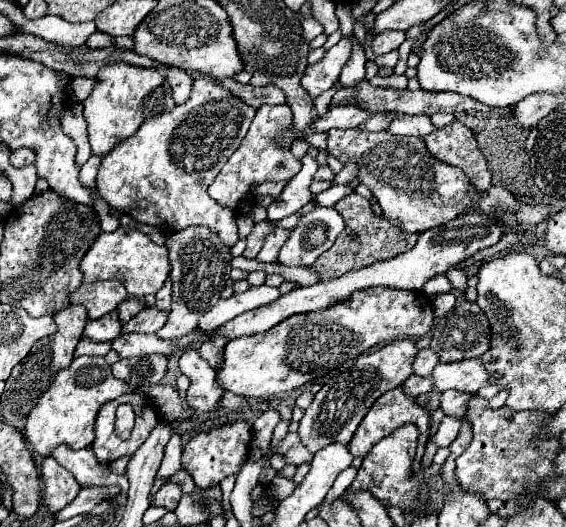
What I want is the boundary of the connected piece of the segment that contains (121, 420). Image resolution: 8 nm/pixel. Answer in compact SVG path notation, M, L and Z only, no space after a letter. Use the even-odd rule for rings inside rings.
M121 404L116 411L115 434L129 438L134 422L135 414L131 404Z

